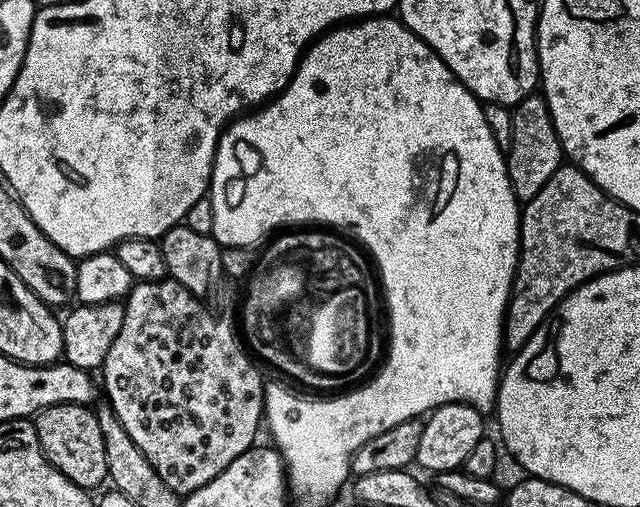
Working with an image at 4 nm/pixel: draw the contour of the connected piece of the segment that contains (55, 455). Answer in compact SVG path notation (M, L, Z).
M63 403L48 407L35 416L38 441L44 455L74 485L93 489L107 480L106 445L102 445L102 432L91 406Z

